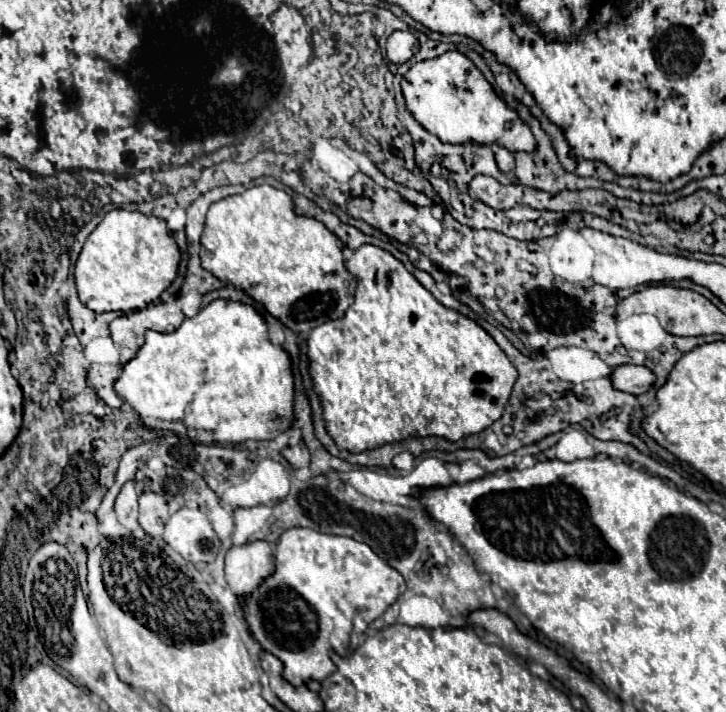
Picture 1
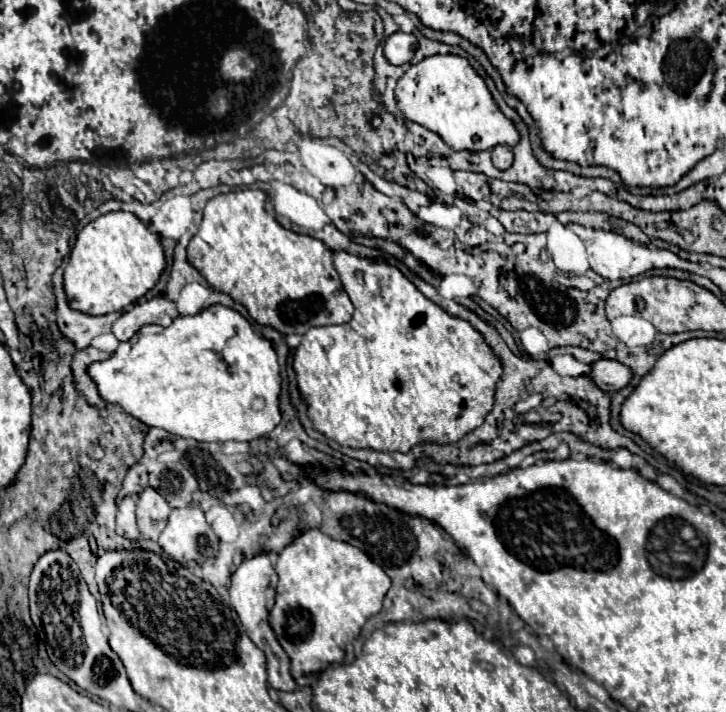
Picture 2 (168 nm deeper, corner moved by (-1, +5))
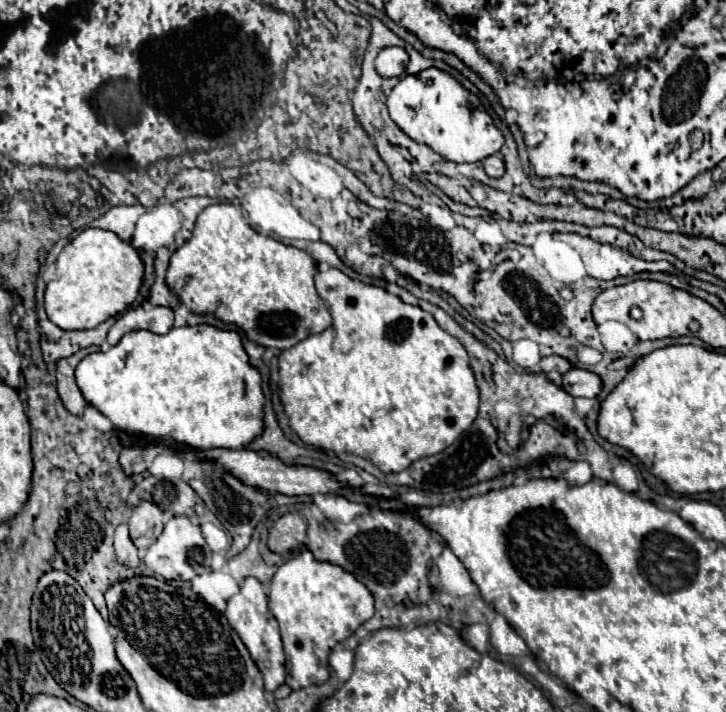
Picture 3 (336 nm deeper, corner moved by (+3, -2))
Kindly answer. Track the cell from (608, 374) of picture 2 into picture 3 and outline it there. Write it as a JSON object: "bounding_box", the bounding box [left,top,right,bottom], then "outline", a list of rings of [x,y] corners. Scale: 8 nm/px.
{"bounding_box":[562,367,602,397],"outline":[[[574,367],[562,375],[562,389],[572,397],[596,397],[602,389],[602,381],[596,373]]]}

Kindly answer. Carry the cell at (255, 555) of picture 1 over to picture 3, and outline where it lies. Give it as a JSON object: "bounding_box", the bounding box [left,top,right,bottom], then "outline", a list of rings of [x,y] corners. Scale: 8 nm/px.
{"bounding_box":[226,577,286,693],"outline":[[[248,577],[244,581],[244,585],[240,587],[240,593],[228,601],[226,617],[228,617],[228,623],[232,625],[232,629],[236,629],[236,633],[240,635],[240,639],[244,641],[248,651],[252,653],[252,659],[256,661],[256,667],[260,669],[260,673],[264,677],[266,691],[270,691],[270,693],[276,691],[286,679],[286,669],[284,669],[286,659],[284,659],[284,651],[282,651],[278,623],[272,617],[272,613],[268,611],[268,599],[266,599],[258,579]]]}

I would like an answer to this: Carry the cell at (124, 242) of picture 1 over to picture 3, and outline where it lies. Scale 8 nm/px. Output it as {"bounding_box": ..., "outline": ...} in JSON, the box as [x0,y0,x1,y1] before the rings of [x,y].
{"bounding_box":[44,229,144,329],"outline":[[[84,229],[56,259],[56,277],[46,285],[44,307],[60,329],[94,329],[108,317],[122,313],[136,297],[144,277],[140,253],[112,231]]]}

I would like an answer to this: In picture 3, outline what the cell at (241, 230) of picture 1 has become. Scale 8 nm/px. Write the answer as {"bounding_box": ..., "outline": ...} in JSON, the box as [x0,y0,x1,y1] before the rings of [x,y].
{"bounding_box":[166,203,332,349],"outline":[[[236,203],[206,207],[192,237],[178,247],[168,263],[166,285],[192,313],[210,313],[232,323],[262,347],[290,349],[332,325],[328,307],[314,289],[316,261],[290,245],[256,233]]]}

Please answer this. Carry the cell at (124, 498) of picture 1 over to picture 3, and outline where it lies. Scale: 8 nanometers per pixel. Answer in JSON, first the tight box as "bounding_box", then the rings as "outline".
{"bounding_box":[114,525,140,567],"outline":[[[120,525],[116,529],[116,535],[114,535],[114,549],[116,549],[116,557],[122,565],[126,567],[138,567],[140,565],[140,557],[138,557],[138,549],[134,547],[134,543],[130,541],[130,535],[128,535],[128,525]]]}

